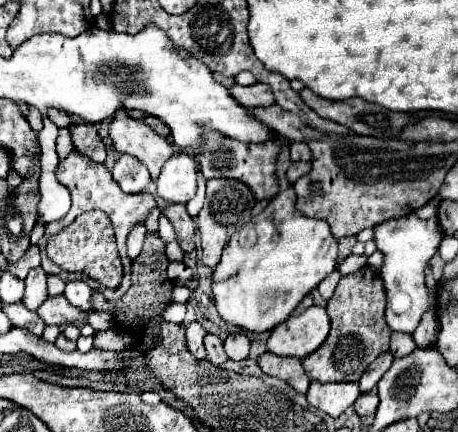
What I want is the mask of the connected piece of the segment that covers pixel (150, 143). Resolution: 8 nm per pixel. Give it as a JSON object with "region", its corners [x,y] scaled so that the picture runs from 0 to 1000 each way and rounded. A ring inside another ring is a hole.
{"region":[[[260,250],[238,282],[238,319],[255,352],[299,361],[317,375],[334,417],[347,407],[356,375],[378,356],[373,333],[360,319],[330,301],[312,278],[286,273],[269,250]]]}

